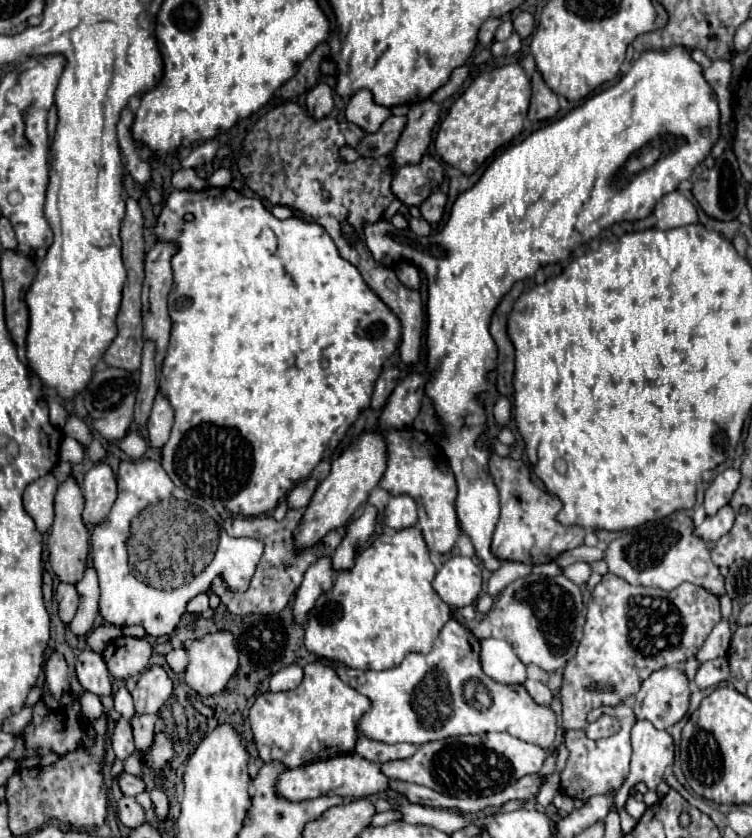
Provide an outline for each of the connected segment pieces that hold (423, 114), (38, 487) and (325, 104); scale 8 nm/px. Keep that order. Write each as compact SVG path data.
M429 98L411 106L407 114L409 122L393 152L395 168L405 164L415 164L421 160L421 156L425 154L431 142L431 130L439 120L439 112L441 112L441 106Z
M47 474L29 484L23 494L23 508L33 518L41 534L45 534L53 524L53 496L57 492L57 486L59 482L55 476Z
M317 84L307 94L307 112L311 118L325 118L333 110L333 90L327 84Z

